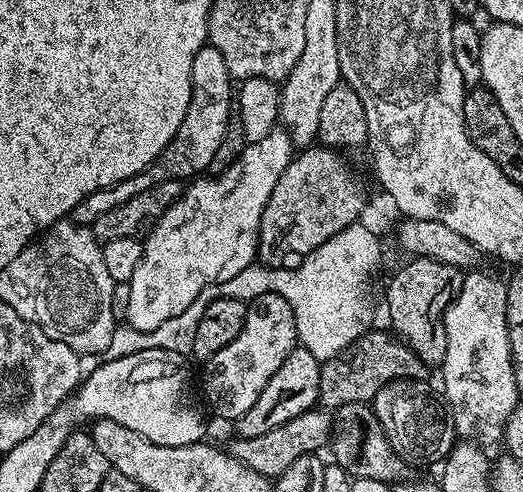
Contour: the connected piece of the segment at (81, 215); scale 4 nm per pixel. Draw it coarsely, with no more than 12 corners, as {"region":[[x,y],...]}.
{"region":[[207,44],[192,60],[188,112],[144,172],[84,196],[73,221],[164,180],[209,171],[232,113],[224,56]]}

